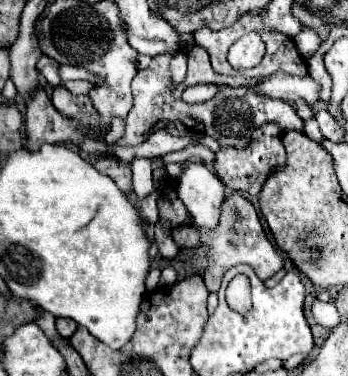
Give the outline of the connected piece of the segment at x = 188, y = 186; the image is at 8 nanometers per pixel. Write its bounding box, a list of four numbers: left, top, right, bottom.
[177,163,225,227]

